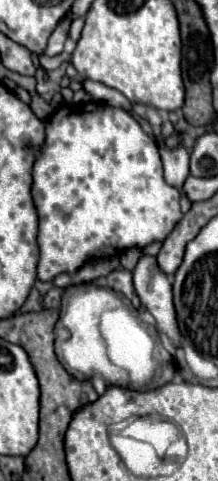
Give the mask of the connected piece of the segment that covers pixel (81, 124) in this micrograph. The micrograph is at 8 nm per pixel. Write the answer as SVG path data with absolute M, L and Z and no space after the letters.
M100 102L64 104L46 120L46 140L34 160L32 180L32 198L40 218L40 280L54 280L62 272L76 272L88 260L110 258L128 248L142 250L152 242L164 242L184 216L180 210L180 190L164 182L156 142L132 114Z

